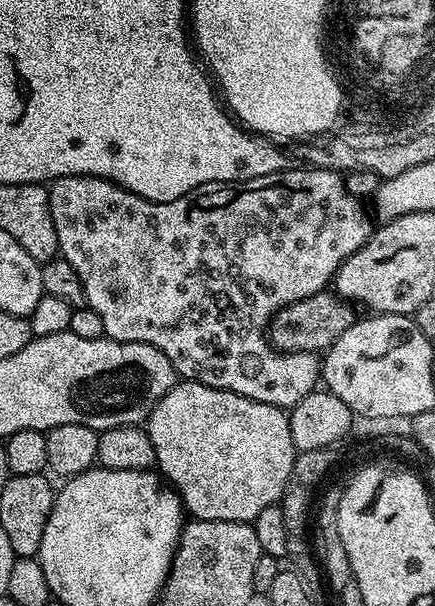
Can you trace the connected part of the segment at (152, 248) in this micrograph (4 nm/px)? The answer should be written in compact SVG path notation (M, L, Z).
M311 166L285 167L283 172L266 174L262 178L235 180L234 182L210 182L190 190L182 198L174 198L174 202L150 202L122 186L97 176L63 176L51 181L48 188L48 205L50 218L54 218L54 230L58 234L59 255L70 266L82 282L84 303L102 318L105 337L122 342L142 342L162 350L166 358L174 366L177 377L184 380L196 380L211 388L221 388L234 394L242 394L251 400L269 404L275 408L290 410L306 394L317 391L322 380L322 360L315 352L282 352L272 347L266 333L272 316L278 314L280 308L298 302L302 298L310 298L314 294L325 291L335 281L340 264L350 258L361 246L372 237L374 220L364 209L365 205L354 194L350 194L344 185L344 176L339 172L331 172L328 168Z

